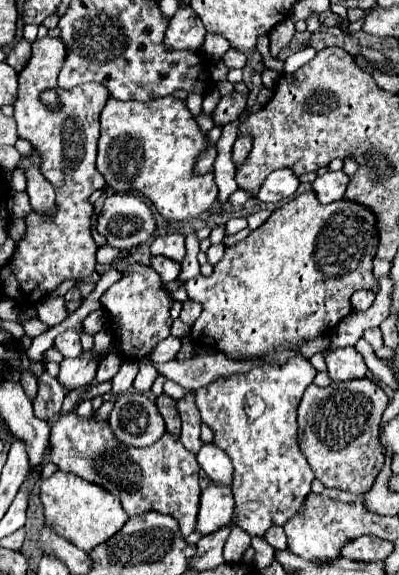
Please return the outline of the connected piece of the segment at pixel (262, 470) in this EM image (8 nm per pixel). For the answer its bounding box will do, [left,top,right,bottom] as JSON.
[196,358,315,536]

